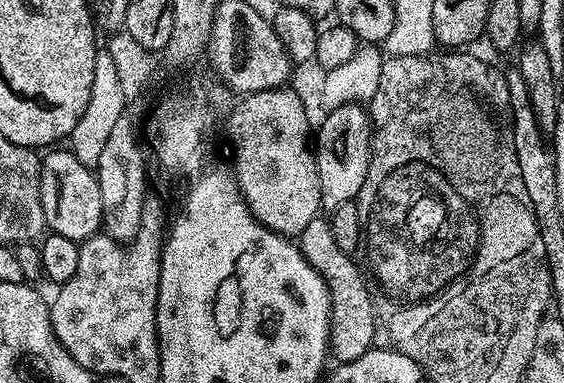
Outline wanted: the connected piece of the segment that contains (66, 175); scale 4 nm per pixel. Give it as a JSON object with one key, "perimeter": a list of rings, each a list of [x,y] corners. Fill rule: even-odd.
{"perimeter":[[[54,147],[47,153],[50,154],[41,158],[38,171],[46,229],[79,243],[87,241],[102,229],[102,196],[97,172],[69,148]]]}

